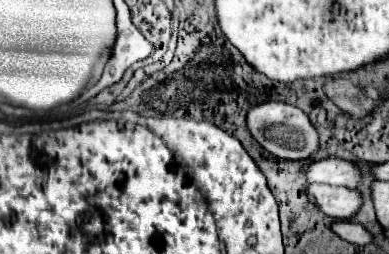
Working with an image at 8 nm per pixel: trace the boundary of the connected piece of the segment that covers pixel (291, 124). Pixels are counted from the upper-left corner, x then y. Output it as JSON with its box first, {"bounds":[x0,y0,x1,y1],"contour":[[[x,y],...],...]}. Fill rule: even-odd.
{"bounds":[247,101,319,159],"contour":[[[263,101],[259,105],[253,105],[247,111],[247,129],[253,139],[275,157],[307,159],[319,147],[317,131],[309,123],[309,117],[295,105],[287,105],[283,101]]]}

